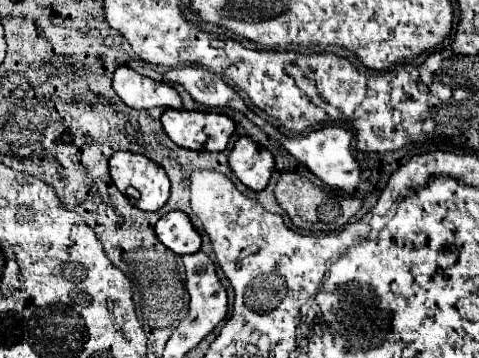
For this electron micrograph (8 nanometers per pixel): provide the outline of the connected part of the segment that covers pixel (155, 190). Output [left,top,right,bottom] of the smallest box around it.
[110,152,170,210]

